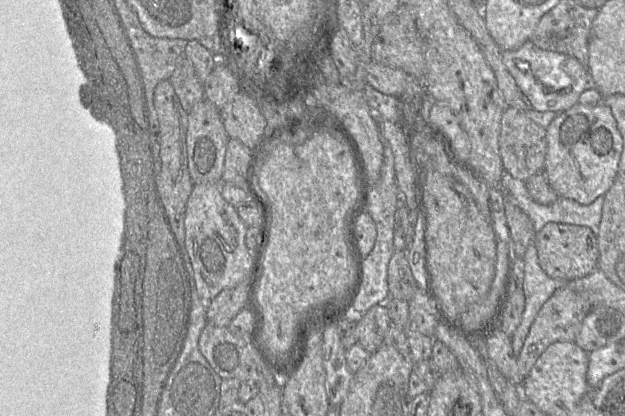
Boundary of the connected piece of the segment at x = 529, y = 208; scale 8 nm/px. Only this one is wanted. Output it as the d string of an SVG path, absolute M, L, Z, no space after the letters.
M506 171L501 177L500 188L504 194L509 194L515 199L520 209L532 221L536 233L547 223L556 222L586 226L595 236L599 235L605 195L599 196L589 205L582 205L564 197L559 197L553 204L542 205L531 198L525 182L514 179Z

